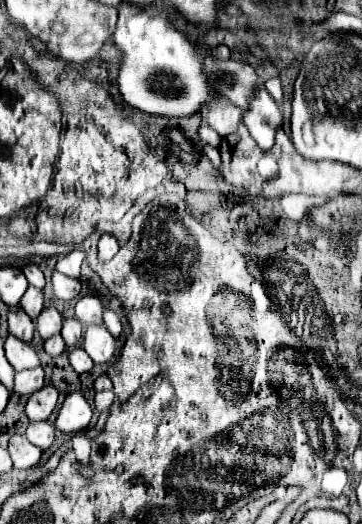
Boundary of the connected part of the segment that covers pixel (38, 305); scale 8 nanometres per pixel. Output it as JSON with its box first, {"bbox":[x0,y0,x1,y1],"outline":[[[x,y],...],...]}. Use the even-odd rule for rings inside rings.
{"bbox":[18,287,44,319],"outline":[[[28,287],[18,305],[26,311],[26,315],[28,315],[30,319],[36,319],[36,317],[40,315],[42,307],[44,307],[44,295],[42,295],[42,291],[38,291],[36,287]]]}

